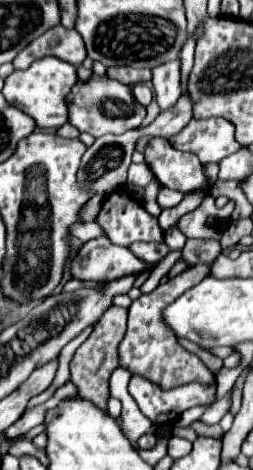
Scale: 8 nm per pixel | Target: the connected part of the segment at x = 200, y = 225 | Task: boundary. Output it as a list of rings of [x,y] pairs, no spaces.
[[[208,195],[202,205],[196,211],[190,211],[186,215],[182,215],[176,221],[176,227],[188,237],[188,239],[216,239],[220,241],[220,229],[212,229],[206,225],[208,215],[218,215],[219,218],[225,219],[230,217],[234,211],[235,203],[229,200],[223,208],[214,205],[214,197]]]

